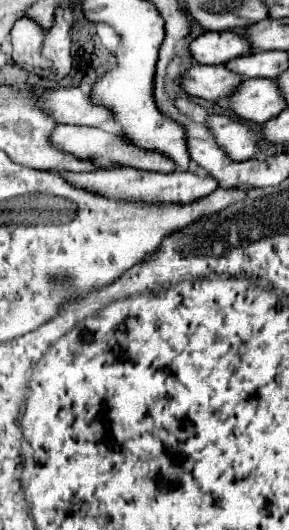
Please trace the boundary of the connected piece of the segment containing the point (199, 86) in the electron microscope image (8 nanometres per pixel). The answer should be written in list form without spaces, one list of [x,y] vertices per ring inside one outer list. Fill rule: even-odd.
[[[194,64],[180,76],[182,90],[190,96],[204,98],[210,102],[226,98],[242,82],[242,78],[228,68],[220,66],[200,66]]]

